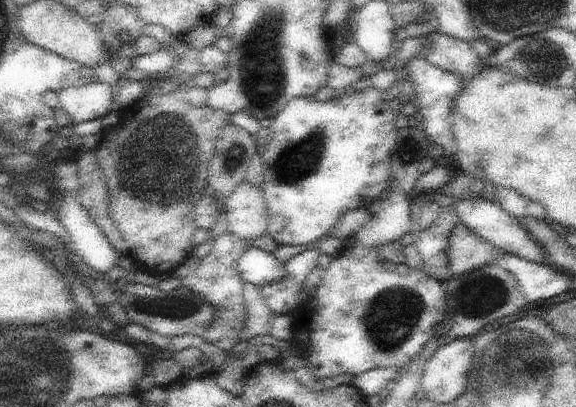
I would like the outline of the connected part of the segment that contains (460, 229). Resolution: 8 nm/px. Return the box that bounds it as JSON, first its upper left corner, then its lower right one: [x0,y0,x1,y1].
[446,223,496,277]

